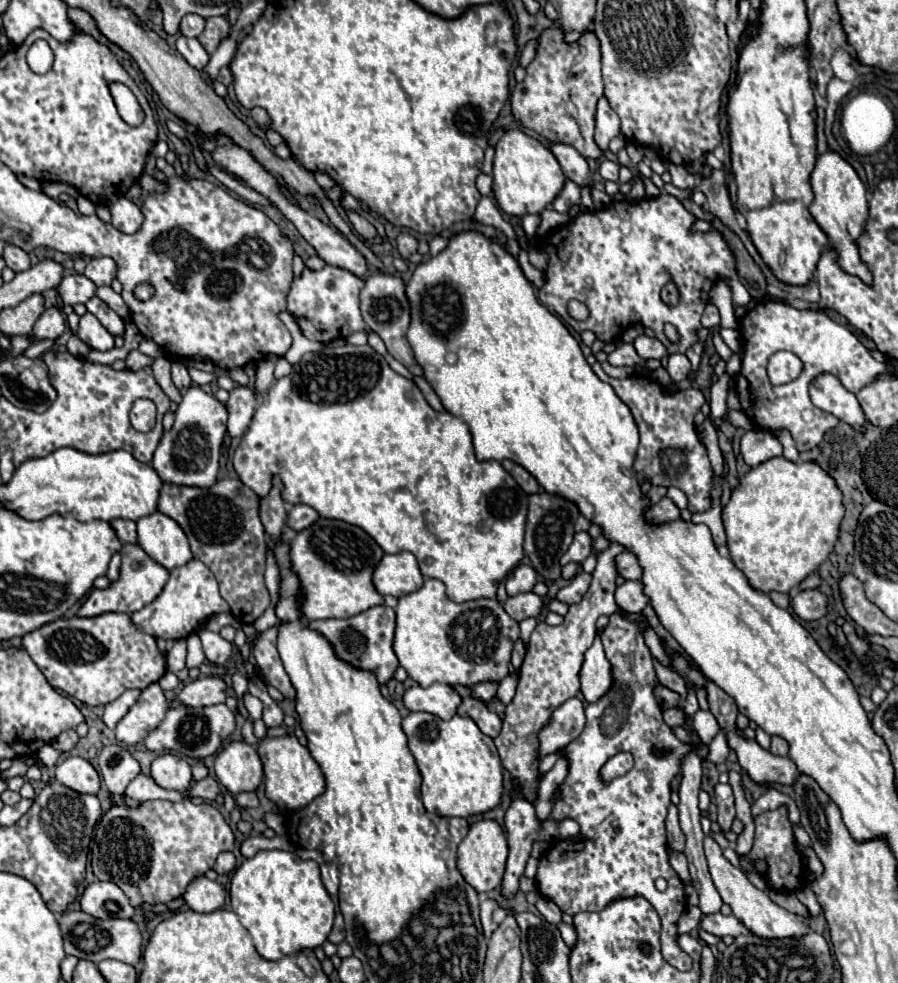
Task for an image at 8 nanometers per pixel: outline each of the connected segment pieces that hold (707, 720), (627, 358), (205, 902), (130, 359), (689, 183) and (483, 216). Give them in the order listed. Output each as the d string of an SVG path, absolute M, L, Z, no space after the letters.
M698 710L694 714L693 721L694 723L694 732L698 734L698 740L702 744L710 744L712 738L718 734L718 722L716 718L710 714L710 711Z
M622 344L612 354L608 354L608 362L612 366L634 366L640 362L640 356L636 354L632 344Z
M206 876L192 880L192 884L188 884L184 892L184 900L194 912L214 912L224 906L224 898L224 888L218 886L218 882L208 880Z
M132 350L128 356L126 356L126 368L128 370L142 370L142 368L148 368L152 366L152 358L138 352L138 350Z
M670 164L670 166L668 166L668 172L670 172L670 176L672 176L672 184L678 186L678 188L696 187L702 180L700 175L686 172L684 166L676 166L676 164Z
M484 196L484 198L478 202L478 208L476 208L476 214L474 214L474 218L476 218L480 224L494 226L494 228L502 230L506 236L510 236L510 238L516 238L516 234L514 234L512 226L510 226L508 222L504 222L504 220L502 220L502 216L500 216L498 208L494 206L494 202L492 202L488 196Z

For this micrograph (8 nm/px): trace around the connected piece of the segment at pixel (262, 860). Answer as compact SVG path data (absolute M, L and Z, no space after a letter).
M262 850L254 858L244 860L230 880L230 898L232 910L242 918L242 926L252 934L258 954L266 960L280 960L288 954L296 954L306 948L314 950L326 942L332 930L334 902L320 880L318 864L314 860L302 860L292 852Z

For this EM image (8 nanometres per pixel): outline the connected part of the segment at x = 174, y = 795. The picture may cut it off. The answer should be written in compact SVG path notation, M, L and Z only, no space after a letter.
M138 774L138 776L130 782L130 786L126 788L126 796L134 798L134 800L138 800L138 802L148 802L148 800L164 800L164 798L168 798L168 800L172 802L182 801L184 798L192 800L194 804L201 804L204 802L202 798L190 796L189 791L168 792L168 790L160 788L160 786L154 782L154 778L152 778L150 774Z

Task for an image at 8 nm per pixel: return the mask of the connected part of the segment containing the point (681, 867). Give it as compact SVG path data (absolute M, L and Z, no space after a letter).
M668 848L668 852L670 852L670 864L672 864L672 868L678 872L680 880L682 880L684 884L694 884L694 882L690 880L688 862L684 860L684 854L682 854L682 852L676 852L676 850L670 850L670 848Z

